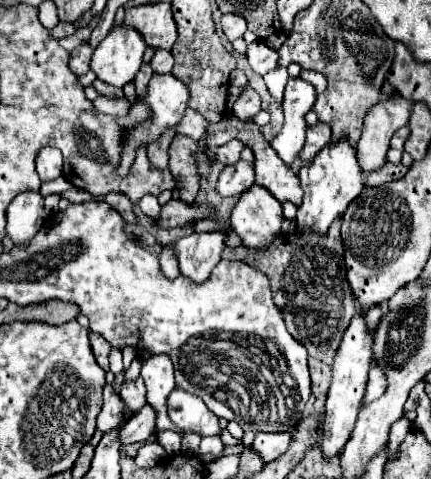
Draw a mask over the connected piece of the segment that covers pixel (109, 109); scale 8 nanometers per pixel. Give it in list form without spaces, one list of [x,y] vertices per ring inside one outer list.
[[[98,97],[92,105],[94,105],[96,111],[108,113],[108,115],[114,115],[114,117],[124,117],[132,107],[132,103],[128,103],[124,99],[106,99],[106,97]]]

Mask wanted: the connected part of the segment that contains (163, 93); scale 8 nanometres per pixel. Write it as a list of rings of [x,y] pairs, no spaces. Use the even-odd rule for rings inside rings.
[[[154,73],[152,79],[150,79],[150,85],[148,85],[148,95],[146,95],[142,101],[146,101],[146,103],[150,105],[150,109],[152,109],[152,119],[146,121],[144,125],[138,125],[136,129],[130,131],[130,137],[128,137],[128,141],[126,141],[126,145],[124,145],[124,151],[122,151],[122,163],[120,163],[120,167],[116,169],[118,175],[126,175],[126,173],[128,173],[128,169],[130,169],[130,165],[132,165],[132,161],[134,161],[134,153],[136,153],[136,149],[138,149],[140,145],[148,145],[150,141],[158,139],[164,129],[174,127],[174,125],[184,117],[184,111],[186,111],[186,107],[188,107],[188,105],[186,105],[186,101],[188,101],[188,91],[186,91],[186,85],[184,85],[180,79],[176,79],[174,75],[170,75],[170,73],[166,73],[166,75],[156,75],[156,73]]]

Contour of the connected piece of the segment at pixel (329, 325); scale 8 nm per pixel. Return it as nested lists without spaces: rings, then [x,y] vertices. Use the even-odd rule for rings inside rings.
[[[334,221],[326,237],[312,233],[280,237],[276,241],[276,249],[270,245],[262,259],[250,259],[246,249],[242,247],[227,247],[222,259],[244,261],[250,267],[254,265],[254,269],[262,271],[270,279],[274,303],[276,307],[280,307],[290,335],[306,347],[310,357],[316,357],[326,365],[332,365],[334,355],[338,351],[338,343],[342,341],[342,335],[356,309],[356,301],[346,279],[342,255],[344,247],[340,237],[340,221]]]

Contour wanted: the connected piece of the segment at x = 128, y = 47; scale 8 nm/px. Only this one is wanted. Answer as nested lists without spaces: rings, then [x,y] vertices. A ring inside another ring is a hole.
[[[128,27],[112,29],[110,35],[94,49],[90,69],[108,85],[124,87],[134,81],[142,65],[146,43],[142,35]]]

